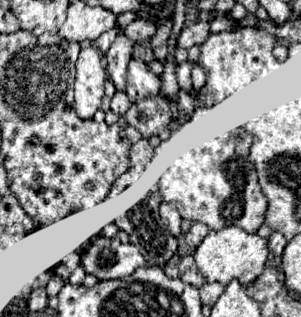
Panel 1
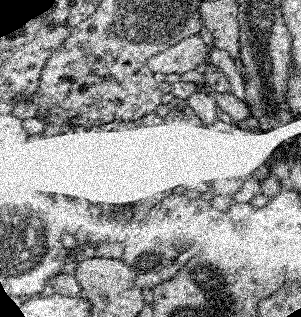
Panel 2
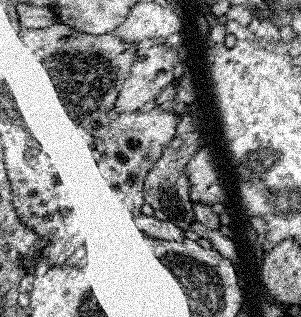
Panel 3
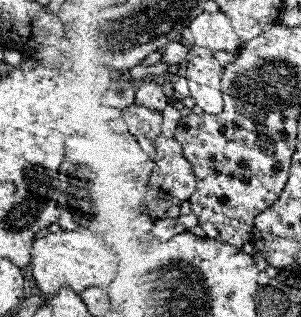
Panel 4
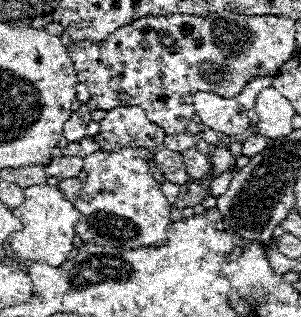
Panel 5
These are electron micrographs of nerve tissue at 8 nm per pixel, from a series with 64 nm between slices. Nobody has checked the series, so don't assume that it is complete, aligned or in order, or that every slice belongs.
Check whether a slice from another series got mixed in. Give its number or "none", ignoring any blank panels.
none

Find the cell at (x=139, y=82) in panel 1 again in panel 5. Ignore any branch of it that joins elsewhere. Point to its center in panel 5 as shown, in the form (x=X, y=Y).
(x=197, y=163)

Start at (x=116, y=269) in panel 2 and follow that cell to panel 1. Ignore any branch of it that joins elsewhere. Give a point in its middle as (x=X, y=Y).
(x=225, y=255)

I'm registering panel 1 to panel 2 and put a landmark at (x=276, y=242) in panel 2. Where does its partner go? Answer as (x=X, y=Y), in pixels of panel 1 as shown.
(x=240, y=80)

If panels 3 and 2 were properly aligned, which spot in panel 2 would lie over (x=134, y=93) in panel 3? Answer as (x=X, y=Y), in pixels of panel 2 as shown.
(x=165, y=59)

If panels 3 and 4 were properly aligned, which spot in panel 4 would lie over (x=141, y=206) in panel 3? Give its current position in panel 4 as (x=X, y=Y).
(x=196, y=205)

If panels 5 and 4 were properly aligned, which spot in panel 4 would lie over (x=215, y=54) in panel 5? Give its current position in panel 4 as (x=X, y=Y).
(x=264, y=101)

